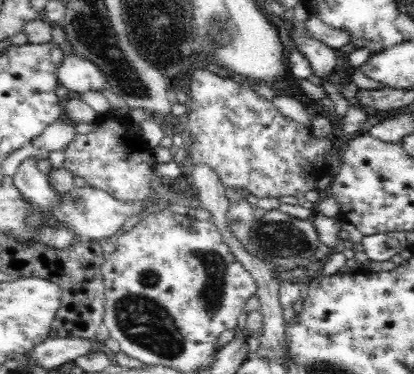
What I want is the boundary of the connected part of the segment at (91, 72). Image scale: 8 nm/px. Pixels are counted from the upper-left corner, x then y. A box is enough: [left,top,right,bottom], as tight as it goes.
[58,53,107,95]

